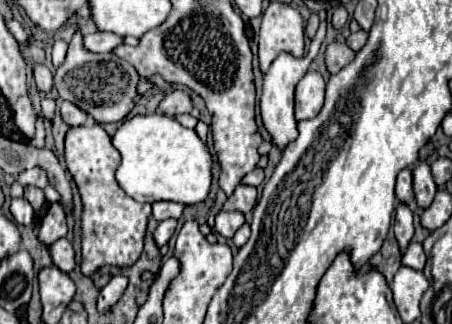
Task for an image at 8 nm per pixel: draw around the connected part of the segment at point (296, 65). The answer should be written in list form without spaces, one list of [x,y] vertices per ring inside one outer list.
[[[327,21],[320,22],[315,37],[312,39],[308,54],[303,59],[293,57],[291,53],[279,53],[279,57],[271,63],[263,77],[263,95],[261,95],[261,117],[267,127],[267,131],[273,137],[273,143],[279,145],[281,149],[291,143],[297,137],[297,127],[295,127],[295,117],[293,117],[293,91],[299,79],[307,73],[309,63],[317,56],[321,44],[326,36]]]

